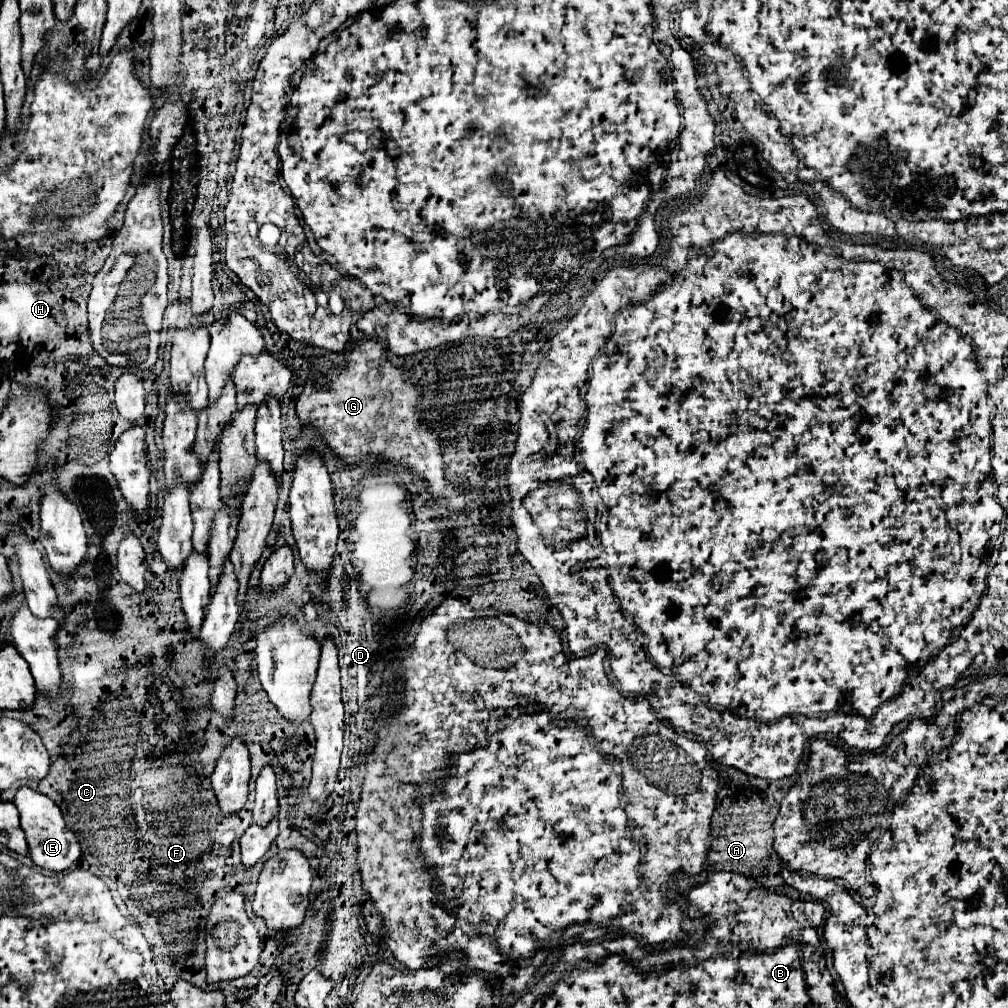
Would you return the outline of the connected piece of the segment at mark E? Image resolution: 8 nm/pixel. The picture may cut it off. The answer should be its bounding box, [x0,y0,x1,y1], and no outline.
[14,787,82,873]

